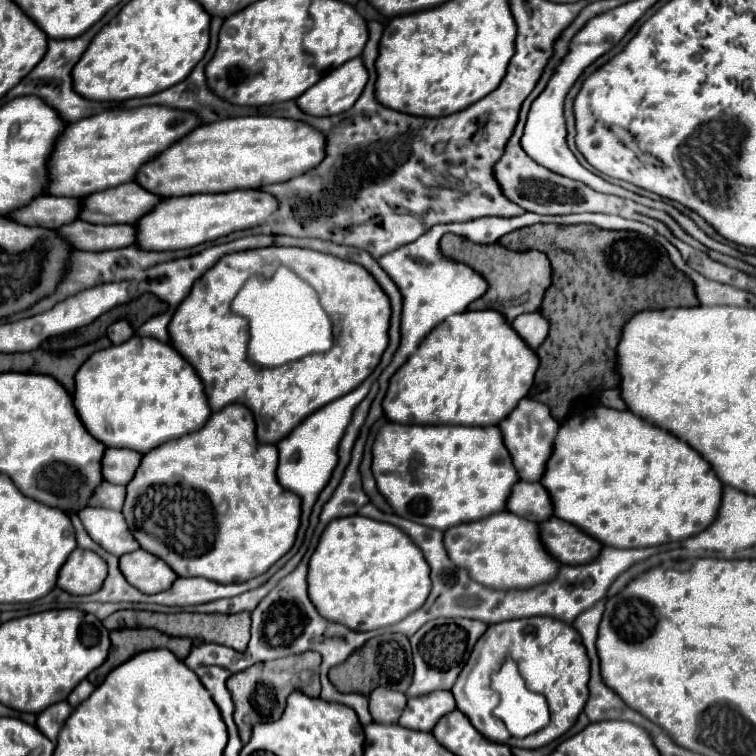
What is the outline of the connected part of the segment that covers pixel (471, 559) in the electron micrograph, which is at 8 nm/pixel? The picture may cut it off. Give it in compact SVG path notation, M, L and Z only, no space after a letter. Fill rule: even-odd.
M506 510L472 524L448 528L448 532L444 532L444 546L456 566L468 570L472 580L488 588L530 588L532 584L552 580L556 568L560 568L560 564L540 548L540 540L536 540L536 524Z

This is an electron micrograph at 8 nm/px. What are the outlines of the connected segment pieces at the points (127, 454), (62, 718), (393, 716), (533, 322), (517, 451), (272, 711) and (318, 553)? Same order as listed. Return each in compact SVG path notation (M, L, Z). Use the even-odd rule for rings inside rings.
M106 448L102 456L102 478L112 484L128 484L136 468L140 466L142 454L124 448Z
M58 702L58 704L52 704L48 706L44 712L38 714L38 720L36 720L36 726L38 730L48 736L48 740L56 742L56 736L62 728L62 724L66 722L66 718L70 716L72 712L72 706L68 702Z
M376 688L370 698L370 714L374 722L378 724L394 724L398 722L404 706L406 706L406 696L396 690L388 688Z
M532 312L532 314L520 314L514 322L512 328L516 330L516 334L532 348L538 350L540 344L546 340L548 336L548 322L544 320L544 316L540 316L540 312Z
M522 398L518 402L516 410L512 410L508 414L508 418L498 424L498 428L502 432L502 440L504 440L510 456L512 456L512 464L514 464L520 480L538 482L540 476L544 474L548 456L552 454L554 436L560 428L560 424L552 418L548 406L538 402L538 400L532 400L532 398Z
M304 652L298 656L288 656L284 660L256 664L252 666L250 672L240 672L228 678L228 690L234 702L234 720L238 724L238 734L244 744L248 744L254 724L274 722L282 716L288 694L298 690L310 698L320 696L320 680L318 680L320 662L322 656L318 652Z
M364 516L332 520L308 562L308 596L318 614L354 632L368 632L404 620L430 592L430 566L400 528Z

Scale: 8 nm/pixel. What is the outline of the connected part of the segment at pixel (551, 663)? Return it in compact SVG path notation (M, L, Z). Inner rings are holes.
M536 616L536 618L522 618L522 620L510 620L510 622L488 626L486 636L482 636L476 642L476 648L472 650L472 656L468 658L464 672L460 672L452 688L452 694L456 698L456 708L464 716L468 716L472 726L486 740L508 744L510 748L534 750L550 744L552 740L560 738L572 728L572 724L576 722L578 714L582 712L588 700L588 680L590 680L590 660L586 656L586 648L580 640L580 634L572 626L560 620L552 620L548 616ZM506 654L510 654L516 660L516 664L520 664L520 674L530 684L530 690L546 696L552 712L552 720L548 728L524 740L512 738L506 732L504 724L500 724L500 720L492 716L492 708L496 708L496 694L492 692L492 688L488 688L488 680L492 668L496 668L496 660L500 660L500 656Z

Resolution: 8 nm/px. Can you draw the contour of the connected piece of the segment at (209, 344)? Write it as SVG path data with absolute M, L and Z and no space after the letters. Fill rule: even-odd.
M270 246L270 248L256 248L256 250L244 250L244 252L222 256L208 272L204 272L204 276L200 276L200 280L196 280L196 284L192 286L192 292L176 308L168 324L168 334L172 340L170 342L172 348L180 352L180 356L184 356L184 360L192 364L192 368L198 372L208 396L208 404L210 408L214 408L212 412L224 408L224 404L242 402L256 416L258 440L266 444L276 444L284 436L288 436L288 432L292 432L292 428L296 428L296 424L300 424L306 416L310 416L324 404L352 392L352 388L360 386L364 378L370 376L370 372L378 366L380 356L388 346L388 324L390 324L388 296L384 296L384 292L378 292L376 280L372 280L372 276L368 276L368 272L364 272L364 268L360 268L358 264L340 260L330 254L306 250L306 248ZM278 266L288 266L292 272L304 278L318 292L320 304L324 306L324 310L328 310L328 314L332 314L332 322L336 324L336 332L334 332L336 340L334 340L334 346L324 354L304 356L298 362L278 366L278 368L256 368L252 362L248 362L248 356L246 356L248 320L234 314L230 310L230 304L250 276L260 274L260 276L270 278Z

